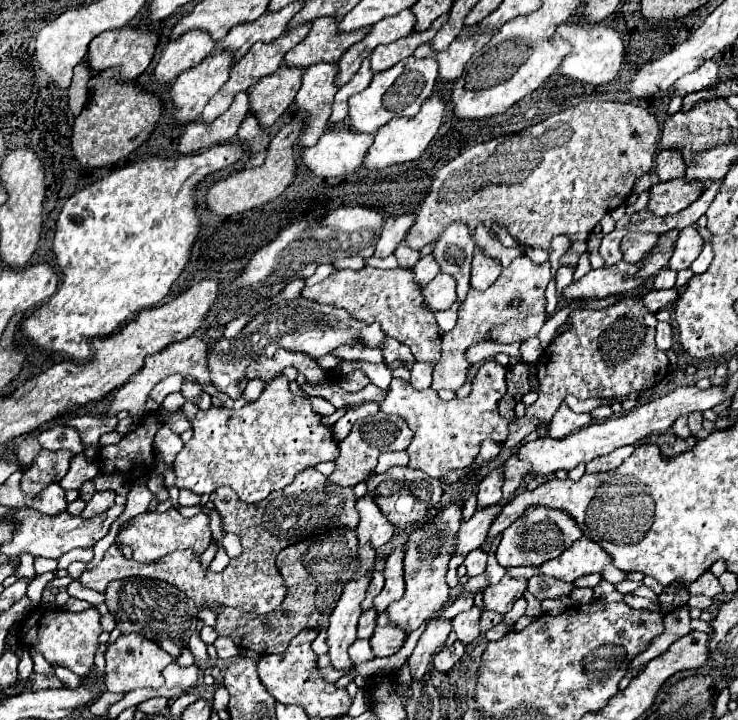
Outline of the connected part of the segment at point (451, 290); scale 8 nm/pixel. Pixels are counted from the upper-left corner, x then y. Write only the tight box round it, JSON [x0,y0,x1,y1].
[423,273,457,311]

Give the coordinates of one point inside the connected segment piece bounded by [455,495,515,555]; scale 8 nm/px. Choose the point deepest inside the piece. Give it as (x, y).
(473, 532)

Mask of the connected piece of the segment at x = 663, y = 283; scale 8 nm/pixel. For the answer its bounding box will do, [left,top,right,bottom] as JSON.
[653,269,675,289]

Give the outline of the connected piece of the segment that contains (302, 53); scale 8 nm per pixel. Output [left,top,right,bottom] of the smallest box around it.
[283,17,371,69]

